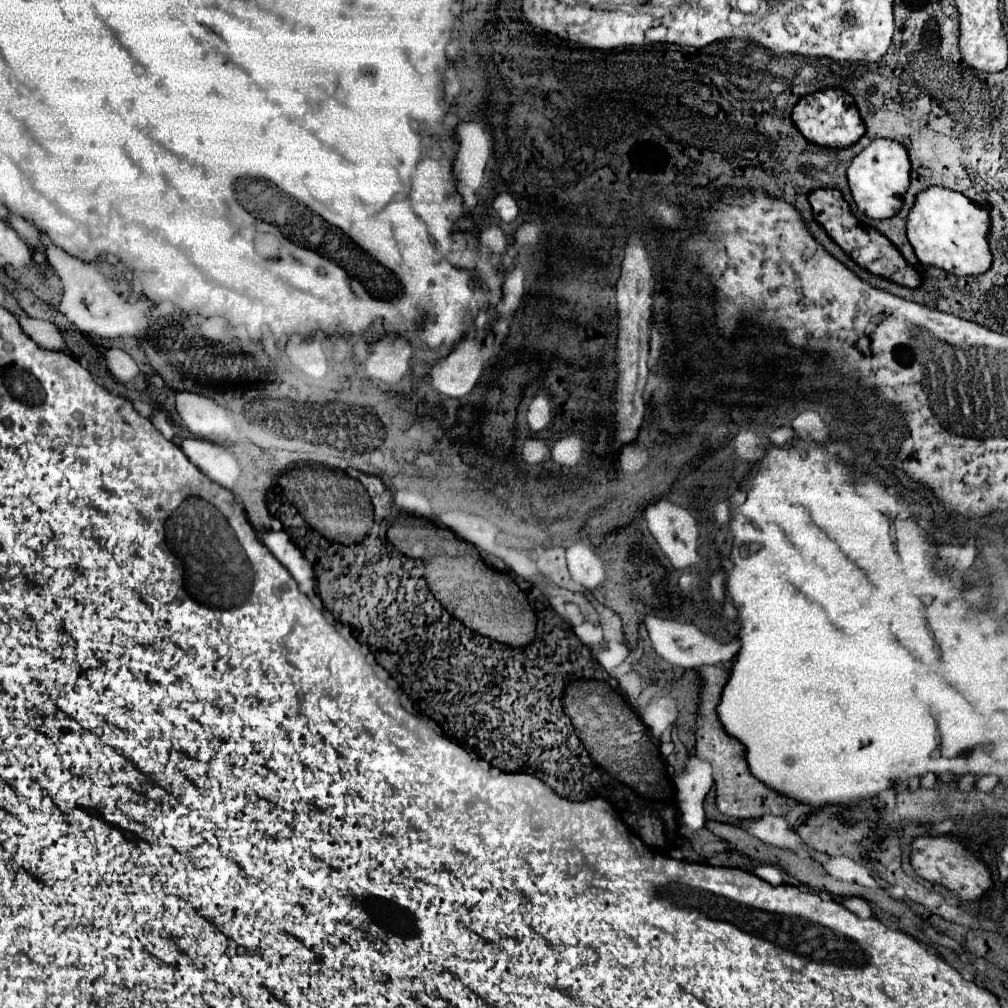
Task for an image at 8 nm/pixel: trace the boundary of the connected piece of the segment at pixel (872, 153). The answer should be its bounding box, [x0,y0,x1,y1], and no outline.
[848,138,910,220]

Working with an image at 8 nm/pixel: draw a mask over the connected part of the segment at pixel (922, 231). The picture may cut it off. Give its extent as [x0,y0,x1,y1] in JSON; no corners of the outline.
[906,186,992,276]

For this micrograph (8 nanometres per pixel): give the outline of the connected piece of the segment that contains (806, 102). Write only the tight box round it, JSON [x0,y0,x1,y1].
[792,88,864,148]

